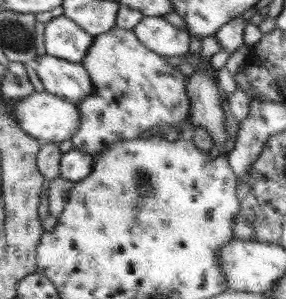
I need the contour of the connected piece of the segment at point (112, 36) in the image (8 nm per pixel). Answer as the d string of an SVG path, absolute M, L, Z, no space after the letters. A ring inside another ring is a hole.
M114 27L111 31L96 35L94 38L95 42L91 44L87 56L80 62L89 73L94 89L91 96L75 104L80 112L80 125L70 140L74 149L95 156L105 152L111 144L115 144L114 142L139 138L142 132L151 130L155 125L165 124L168 127L189 122L189 75L183 74L178 67L169 65L165 57L146 48L132 30Z

